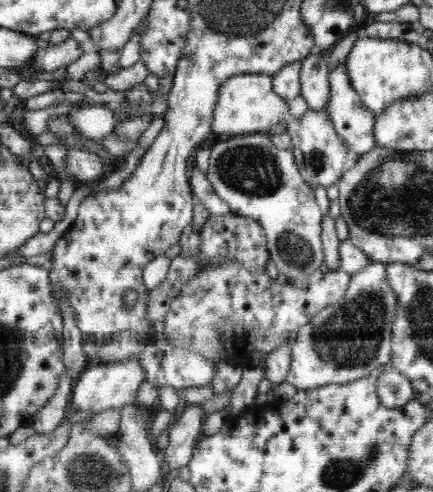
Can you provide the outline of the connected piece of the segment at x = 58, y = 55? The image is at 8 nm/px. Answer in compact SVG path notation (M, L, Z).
M72 36L58 46L48 45L46 48L38 48L36 62L32 65L42 68L46 72L52 72L74 63L82 56L82 46Z

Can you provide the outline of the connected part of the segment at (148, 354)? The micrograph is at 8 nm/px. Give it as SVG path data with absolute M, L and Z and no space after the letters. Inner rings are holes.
M164 340L160 344L150 344L150 346L144 347L144 350L138 355L140 365L144 367L144 373L146 373L146 380L157 388L164 385L175 389L208 386L216 376L217 363L202 357L198 353L181 349L175 344L168 344Z

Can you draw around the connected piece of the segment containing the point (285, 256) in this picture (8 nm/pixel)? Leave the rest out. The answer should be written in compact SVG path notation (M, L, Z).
M249 133L246 135L236 134L236 136L231 136L226 141L218 142L214 144L211 149L209 157L209 168L206 175L206 179L212 183L216 194L226 203L229 204L232 213L238 213L239 215L248 216L255 219L256 222L260 223L260 226L264 229L267 239L267 248L270 253L271 260L278 269L281 276L286 276L288 282L299 284L305 284L312 279L318 277L323 271L325 252L323 250L323 241L321 238L322 230L322 214L320 213L320 207L318 207L318 202L314 197L314 190L310 189L310 184L308 184L300 174L300 156L293 149L278 149L275 144L270 139L270 135L267 133Z

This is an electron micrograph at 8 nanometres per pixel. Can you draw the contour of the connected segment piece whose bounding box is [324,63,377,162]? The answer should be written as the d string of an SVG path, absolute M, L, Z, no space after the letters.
M340 63L335 66L329 74L331 98L324 112L328 114L328 119L332 121L336 133L340 139L344 139L348 147L349 159L356 162L363 154L366 154L372 148L376 148L376 139L374 138L375 114L372 113L364 104L360 96L350 84L350 77L346 71L346 64Z

